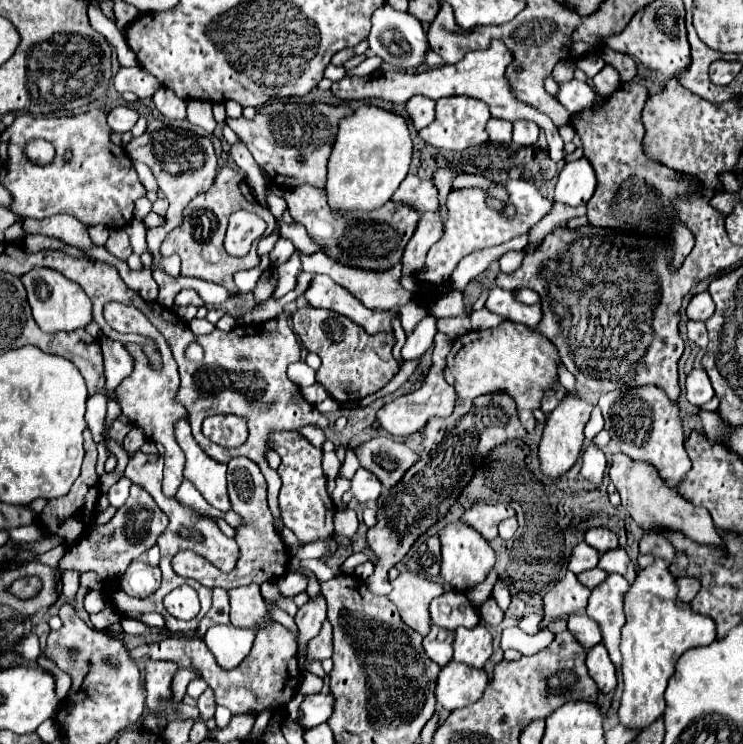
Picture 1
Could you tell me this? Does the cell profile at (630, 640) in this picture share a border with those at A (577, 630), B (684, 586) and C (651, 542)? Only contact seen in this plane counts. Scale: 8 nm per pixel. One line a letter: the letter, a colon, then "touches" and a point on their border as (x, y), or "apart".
A: apart
B: touches (677, 593)
C: touches (663, 559)

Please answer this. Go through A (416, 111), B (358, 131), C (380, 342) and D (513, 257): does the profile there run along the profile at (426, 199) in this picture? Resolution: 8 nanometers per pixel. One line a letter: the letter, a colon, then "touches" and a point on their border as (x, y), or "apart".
A: apart
B: touches (399, 186)
C: apart
D: apart

